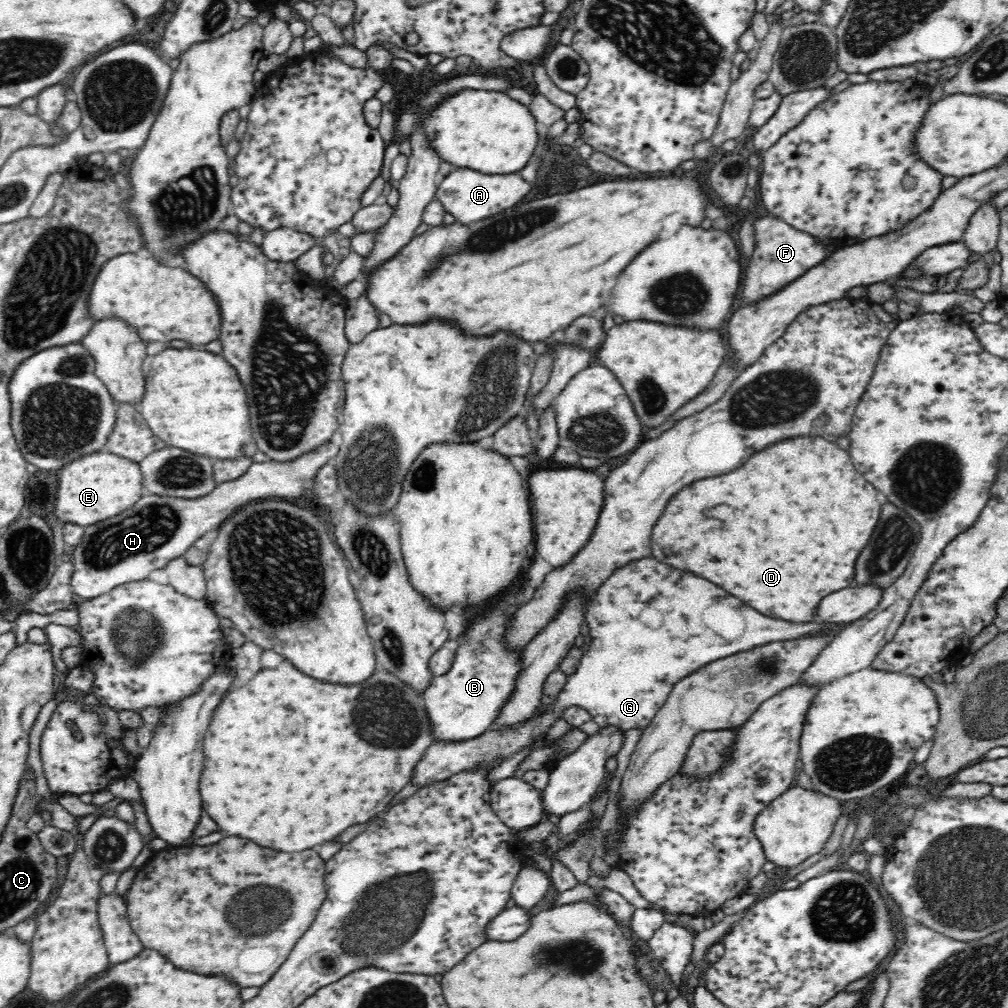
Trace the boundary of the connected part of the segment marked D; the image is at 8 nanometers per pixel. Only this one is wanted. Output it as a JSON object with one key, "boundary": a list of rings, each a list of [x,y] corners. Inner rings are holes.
{"boundary":[[[849,437],[839,438],[836,444],[824,438],[778,442],[730,474],[684,486],[668,501],[652,528],[650,555],[726,588],[764,616],[799,626],[816,622],[818,602],[854,582],[856,558],[868,544],[882,504],[886,504],[886,498],[856,472],[852,458],[844,452],[849,451]]]}

